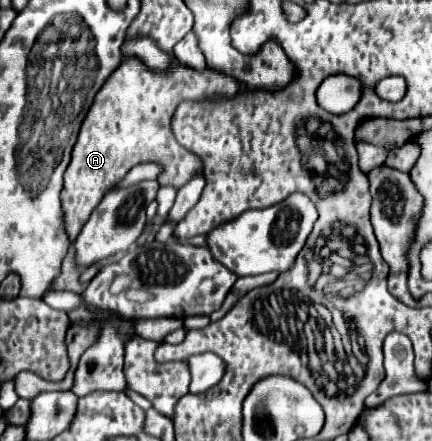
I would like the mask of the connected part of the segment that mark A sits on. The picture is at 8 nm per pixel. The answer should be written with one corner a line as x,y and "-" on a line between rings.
135,57
123,59
121,65
109,75
107,83
97,93
89,109
79,139
73,147
71,163
63,175
61,205
65,211
65,225
71,241
87,223
91,211
99,205
103,195
125,177
137,163
161,163
163,171
157,177
161,185
181,187
201,169
201,159
181,147
171,133
171,117
181,101
215,101
231,99
239,93
239,83
233,77
209,71
197,71
173,63
167,71
159,73

